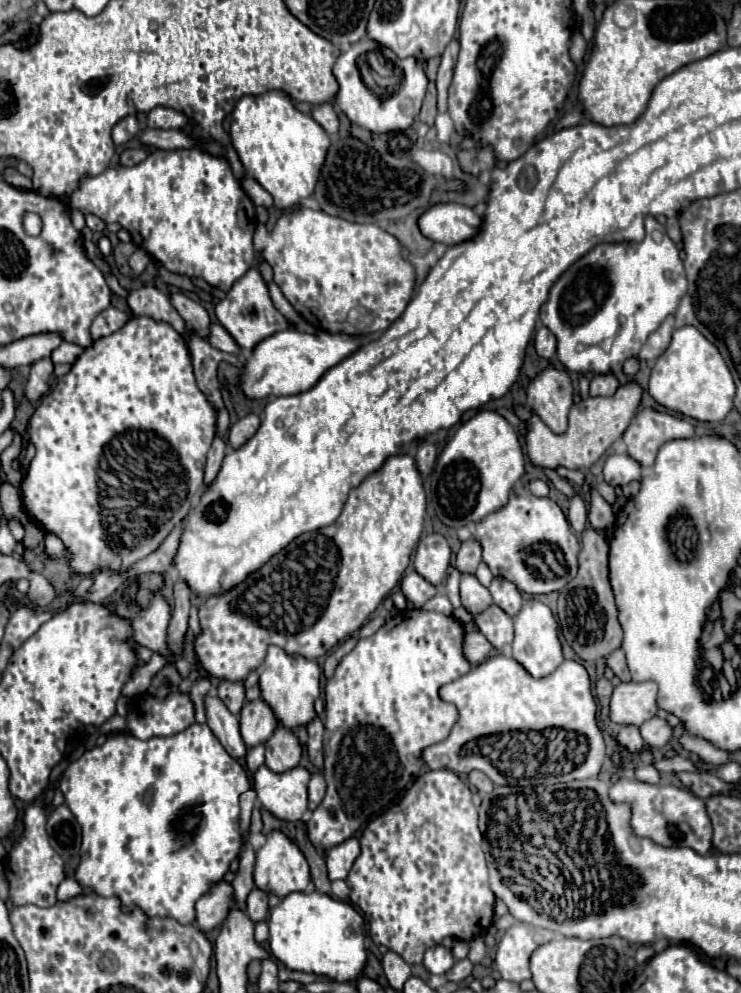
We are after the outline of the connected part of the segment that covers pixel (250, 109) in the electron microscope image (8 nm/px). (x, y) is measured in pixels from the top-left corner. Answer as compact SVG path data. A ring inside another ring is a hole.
M270 90L260 96L240 98L232 110L230 138L248 176L254 178L260 186L264 186L272 194L276 208L292 208L294 204L298 204L298 200L312 196L312 190L318 180L318 170L322 168L326 150L330 146L330 136L310 114L296 110L292 98L286 92Z

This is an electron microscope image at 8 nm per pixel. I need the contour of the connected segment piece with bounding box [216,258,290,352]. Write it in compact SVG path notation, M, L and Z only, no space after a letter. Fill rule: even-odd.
M256 258L254 266L230 288L226 298L216 304L218 322L230 332L230 336L246 352L252 352L256 348L256 344L266 340L268 336L290 328L290 322L274 308L274 304L270 300L268 286L266 286L266 282L264 282L264 278L260 274L260 262L262 262L262 258Z

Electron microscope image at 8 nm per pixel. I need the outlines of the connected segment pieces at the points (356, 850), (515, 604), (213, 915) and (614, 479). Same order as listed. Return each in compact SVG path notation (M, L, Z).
M356 836L348 838L346 842L342 842L338 846L332 846L326 852L326 866L328 866L330 880L344 880L354 864L354 860L358 858L358 854L360 854L360 840Z
M494 578L490 584L490 594L494 604L498 604L510 616L514 616L522 606L522 592L506 578Z
M218 882L196 902L196 922L202 932L210 932L224 922L226 910L230 910L232 892L230 884Z
M612 454L604 464L604 480L610 486L624 486L642 478L642 466L628 454Z

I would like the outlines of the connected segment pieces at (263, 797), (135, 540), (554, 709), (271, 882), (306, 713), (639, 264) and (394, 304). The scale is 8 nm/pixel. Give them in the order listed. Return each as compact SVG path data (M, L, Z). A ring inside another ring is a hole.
M260 766L254 774L254 790L262 806L276 818L296 822L308 812L308 780L310 772L304 766L282 774Z
M134 316L130 318L118 332L98 338L90 348L86 348L80 358L72 364L72 370L62 376L50 394L46 394L40 400L40 406L34 410L30 418L30 440L36 448L36 454L30 462L30 470L26 480L22 482L22 502L30 518L38 520L48 532L62 538L66 548L72 554L72 568L78 574L94 574L104 568L116 568L124 570L132 566L134 562L142 560L150 552L154 552L160 542L176 528L180 526L182 518L188 514L192 500L198 496L200 488L204 486L204 466L206 466L206 452L216 436L216 408L208 402L208 396L198 388L194 370L192 370L192 358L186 346L186 340L182 334L178 334L170 324L156 322L148 316Z
M498 654L478 664L470 674L442 686L442 700L456 704L460 718L454 730L438 746L430 746L422 754L430 768L448 768L456 774L470 774L472 770L484 772L494 786L538 786L560 784L572 780L596 778L606 758L606 746L598 728L598 706L592 696L592 682L586 668L580 662L564 660L552 674L534 678L512 656Z
M272 830L270 834L266 834L266 844L256 854L254 884L262 886L262 890L266 890L266 892L272 892L272 894L284 898L286 894L306 890L308 882L310 882L310 868L308 868L304 854L300 852L300 848L280 830Z
M270 646L260 668L260 690L262 700L274 710L276 718L286 728L306 726L314 716L314 700L320 696L320 666L316 660L308 660L298 654L288 654L278 646Z
M646 216L646 238L642 242L602 242L594 246L588 254L576 260L550 288L546 304L540 308L542 324L558 340L558 360L570 372L596 372L596 374L620 374L626 358L638 356L646 338L676 312L682 294L686 294L686 276L684 266L678 254L676 244L668 238L666 228L658 224L654 216ZM604 338L616 338L614 350L586 350L578 352L576 346L598 346Z
M300 208L278 218L274 230L264 242L262 258L272 266L274 282L280 286L288 302L308 324L326 332L356 336L386 332L406 310L416 280L412 266L402 258L400 244L392 234L380 230L376 224L354 224L310 208Z

